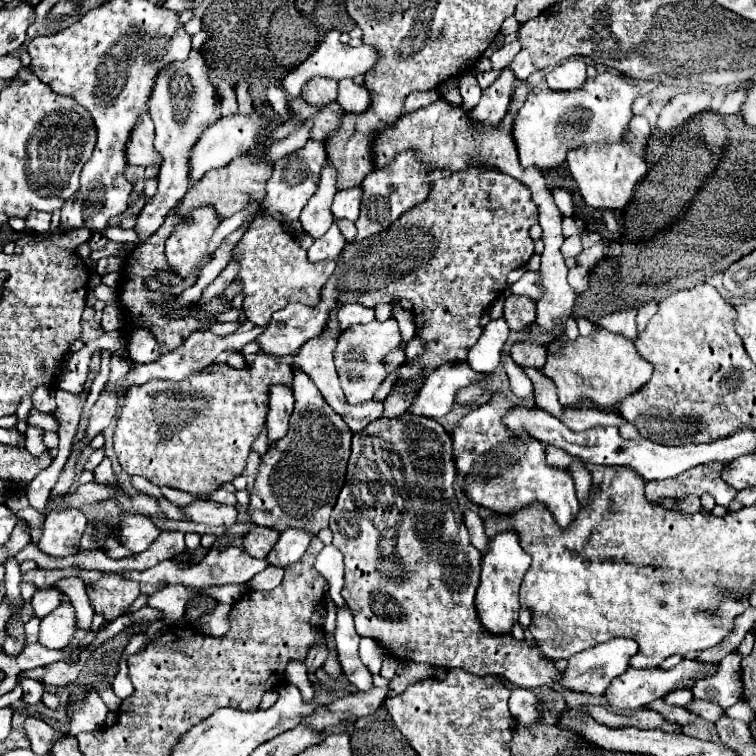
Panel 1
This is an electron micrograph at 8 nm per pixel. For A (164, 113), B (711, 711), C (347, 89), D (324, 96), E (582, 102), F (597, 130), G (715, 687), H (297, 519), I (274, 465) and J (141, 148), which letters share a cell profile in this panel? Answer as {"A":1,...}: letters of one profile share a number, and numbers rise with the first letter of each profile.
{"A":1,"B":2,"C":3,"D":4,"E":5,"F":5,"G":6,"H":7,"I":7,"J":8}

